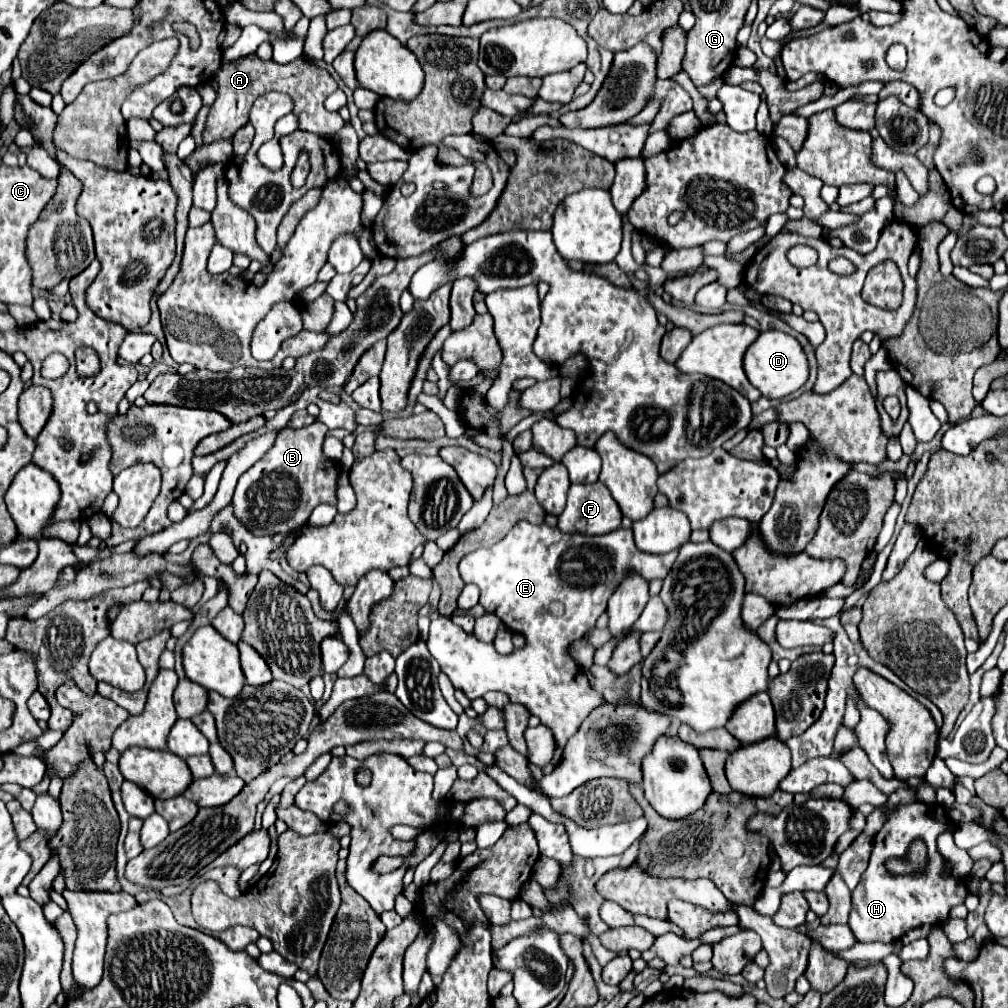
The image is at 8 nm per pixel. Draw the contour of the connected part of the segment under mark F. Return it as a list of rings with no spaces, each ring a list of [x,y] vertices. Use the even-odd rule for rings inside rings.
[[[602,482],[586,486],[572,484],[568,492],[568,504],[558,516],[558,528],[568,534],[580,532],[596,536],[616,530],[620,520],[622,512]]]

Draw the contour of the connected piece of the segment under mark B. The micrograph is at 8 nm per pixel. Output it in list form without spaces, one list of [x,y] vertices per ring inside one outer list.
[[[318,420],[298,430],[284,428],[278,434],[272,450],[266,452],[264,460],[258,460],[250,470],[240,476],[232,502],[234,516],[250,534],[288,534],[300,528],[310,518],[316,504],[336,504],[334,488],[340,464],[322,456],[322,442],[326,430],[328,428]]]

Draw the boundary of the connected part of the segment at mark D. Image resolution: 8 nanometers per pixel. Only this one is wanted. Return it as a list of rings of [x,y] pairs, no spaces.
[[[780,330],[760,332],[756,342],[748,348],[744,356],[744,372],[748,380],[762,392],[766,398],[786,398],[788,394],[800,390],[808,380],[808,358],[800,346],[800,342]]]

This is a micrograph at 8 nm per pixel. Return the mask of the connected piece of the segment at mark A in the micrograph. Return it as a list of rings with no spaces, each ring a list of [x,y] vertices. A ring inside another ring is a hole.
[[[248,54],[236,60],[224,60],[222,66],[214,74],[214,82],[218,84],[218,96],[216,102],[210,106],[208,122],[202,132],[204,142],[214,142],[218,138],[232,138],[234,132],[248,124],[248,112],[254,104],[254,100],[264,92],[284,92],[294,102],[294,116],[298,118],[298,124],[304,126],[306,132],[332,138],[342,126],[344,120],[338,112],[330,112],[324,108],[324,100],[328,94],[332,94],[338,84],[328,74],[328,70],[312,64],[308,58],[298,56],[296,60],[288,64],[278,64],[274,60],[262,60],[258,54]]]

